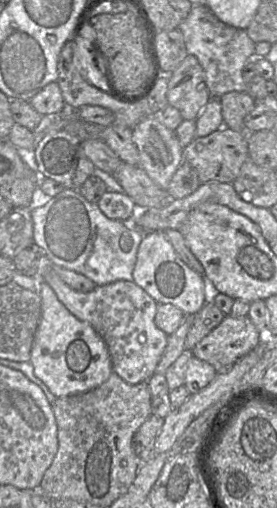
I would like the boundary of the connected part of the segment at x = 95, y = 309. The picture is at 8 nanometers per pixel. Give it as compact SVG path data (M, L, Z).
M47 267L42 279L77 319L89 323L100 335L109 351L113 373L129 384L147 382L152 377L168 335L154 322L158 303L148 293L133 280L117 280L89 292L77 291L64 283L51 267Z

